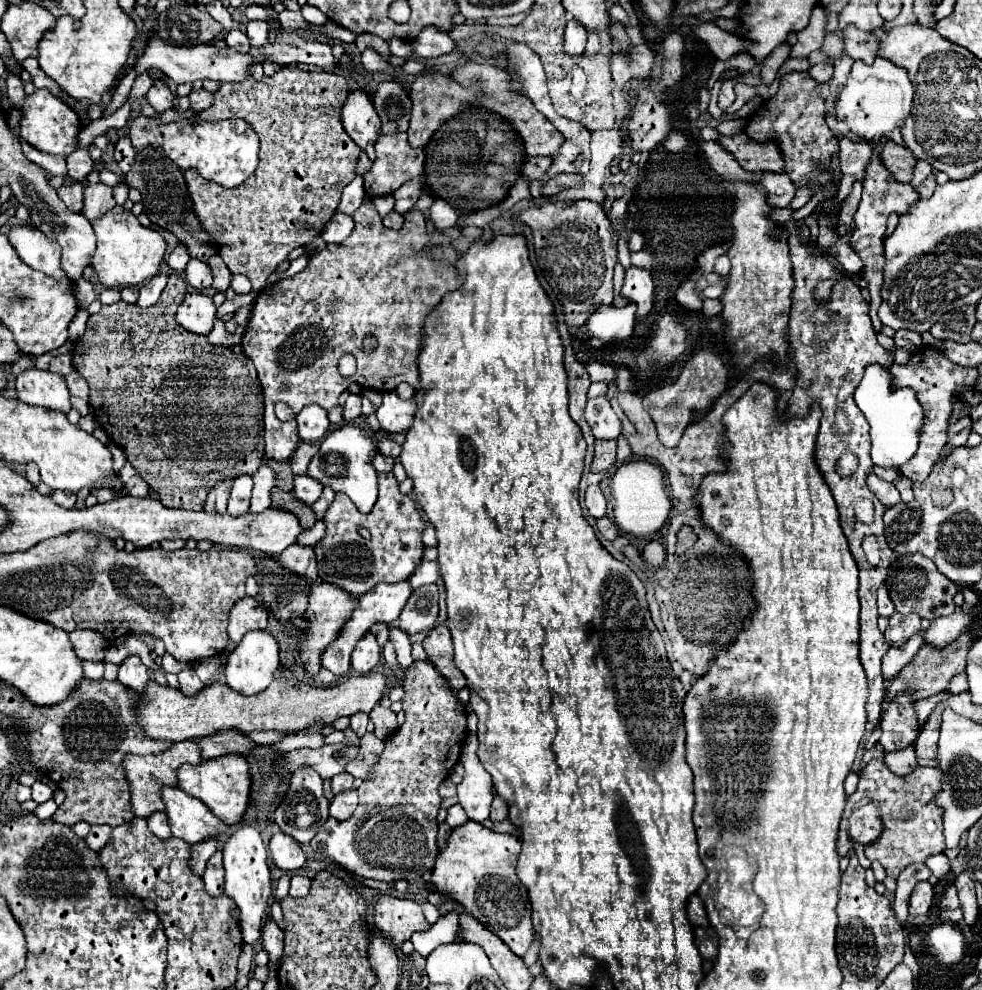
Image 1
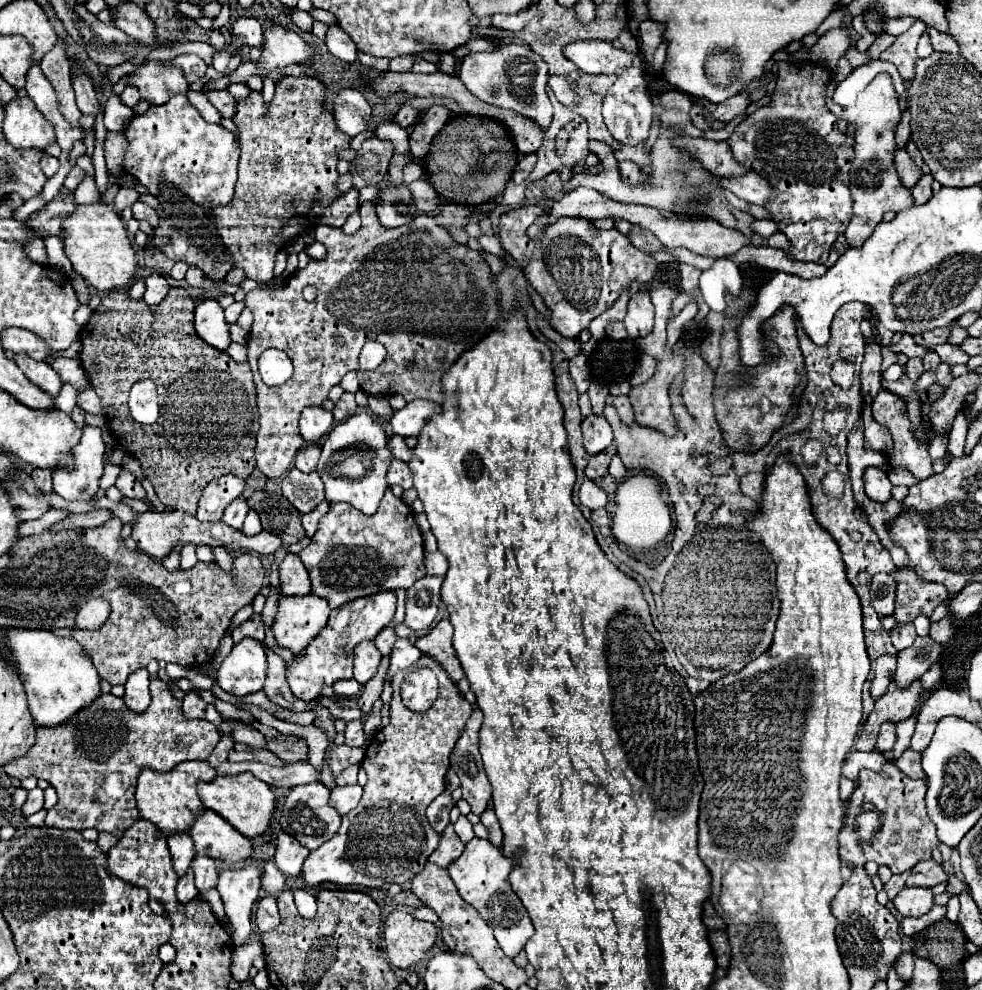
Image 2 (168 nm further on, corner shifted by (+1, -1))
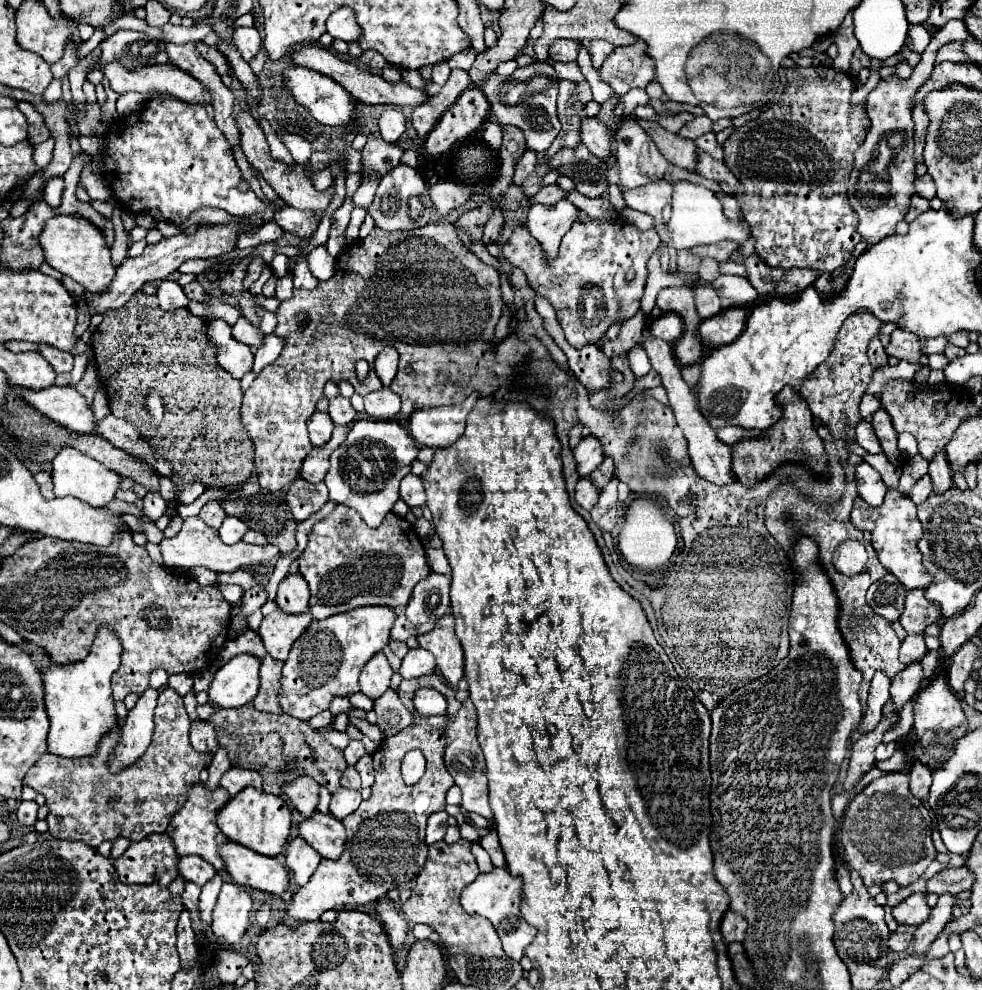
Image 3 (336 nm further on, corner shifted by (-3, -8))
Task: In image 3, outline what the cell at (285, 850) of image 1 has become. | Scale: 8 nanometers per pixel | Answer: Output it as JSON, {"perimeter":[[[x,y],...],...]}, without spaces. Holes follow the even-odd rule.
{"perimeter":[[[296,837],[290,841],[286,849],[286,865],[290,867],[292,879],[298,887],[308,883],[308,879],[312,877],[320,861],[322,861],[320,853],[316,853],[302,837]]]}

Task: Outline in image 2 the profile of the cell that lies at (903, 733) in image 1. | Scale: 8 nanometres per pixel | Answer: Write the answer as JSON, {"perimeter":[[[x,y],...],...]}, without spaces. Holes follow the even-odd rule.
{"perimeter":[[[886,720],[880,726],[880,734],[878,734],[878,742],[876,742],[876,750],[882,752],[884,756],[892,756],[892,748],[896,744],[896,722]]]}

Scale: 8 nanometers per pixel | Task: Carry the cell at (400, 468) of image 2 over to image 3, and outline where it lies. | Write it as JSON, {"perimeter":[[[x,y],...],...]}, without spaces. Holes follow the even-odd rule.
{"perimeter":[[[408,473],[402,483],[400,483],[400,497],[404,499],[404,503],[408,507],[422,507],[426,503],[426,495],[424,495],[424,485],[422,479]]]}

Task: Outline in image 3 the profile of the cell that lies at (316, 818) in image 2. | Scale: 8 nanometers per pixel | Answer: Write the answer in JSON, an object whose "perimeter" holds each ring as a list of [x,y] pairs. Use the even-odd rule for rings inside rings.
{"perimeter":[[[316,813],[312,819],[306,819],[298,825],[298,831],[304,841],[312,845],[324,859],[340,859],[344,851],[344,841],[346,841],[346,831],[342,821],[338,821],[332,815],[322,815]]]}

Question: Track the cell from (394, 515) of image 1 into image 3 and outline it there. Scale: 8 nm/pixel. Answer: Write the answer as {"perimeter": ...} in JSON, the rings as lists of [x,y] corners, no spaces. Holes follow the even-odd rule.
{"perimeter":[[[336,505],[328,517],[324,517],[312,527],[308,535],[308,547],[300,555],[298,565],[300,575],[310,585],[310,615],[314,619],[326,619],[330,615],[352,611],[356,607],[366,605],[386,605],[392,609],[404,607],[412,595],[414,585],[430,575],[424,545],[416,535],[414,527],[406,519],[390,513],[380,527],[372,529],[362,521],[356,509],[344,505]]]}

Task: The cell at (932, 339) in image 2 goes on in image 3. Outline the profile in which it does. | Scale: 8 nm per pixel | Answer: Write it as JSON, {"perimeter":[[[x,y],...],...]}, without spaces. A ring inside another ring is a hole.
{"perimeter":[[[894,329],[892,331],[892,341],[886,347],[886,355],[916,363],[922,357],[920,341],[916,339],[916,335],[912,335],[912,333],[904,331],[904,329]]]}

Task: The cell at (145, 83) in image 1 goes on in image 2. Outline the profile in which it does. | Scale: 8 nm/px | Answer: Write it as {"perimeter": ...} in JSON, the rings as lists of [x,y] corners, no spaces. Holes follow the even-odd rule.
{"perimeter":[[[126,86],[124,92],[120,94],[120,100],[126,104],[126,106],[136,106],[140,102],[140,92],[134,88],[134,86]]]}

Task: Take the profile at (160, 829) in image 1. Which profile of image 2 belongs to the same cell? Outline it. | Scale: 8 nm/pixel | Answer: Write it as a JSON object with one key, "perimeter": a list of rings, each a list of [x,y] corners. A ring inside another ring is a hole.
{"perimeter":[[[174,832],[174,834],[168,834],[168,846],[170,846],[172,860],[174,860],[174,868],[178,876],[182,876],[194,858],[192,840],[188,840],[186,832]]]}

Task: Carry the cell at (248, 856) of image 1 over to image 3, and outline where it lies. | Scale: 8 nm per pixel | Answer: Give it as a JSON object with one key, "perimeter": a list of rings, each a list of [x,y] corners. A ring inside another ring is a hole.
{"perimeter":[[[224,883],[212,911],[212,931],[218,939],[234,945],[242,939],[250,919],[252,899],[234,883]]]}

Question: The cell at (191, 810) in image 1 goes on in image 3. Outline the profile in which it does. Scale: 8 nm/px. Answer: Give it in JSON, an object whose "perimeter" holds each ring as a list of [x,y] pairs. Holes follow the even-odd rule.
{"perimeter":[[[232,841],[220,847],[220,855],[226,861],[226,871],[238,885],[246,885],[278,897],[290,885],[288,869],[274,857],[260,855]]]}

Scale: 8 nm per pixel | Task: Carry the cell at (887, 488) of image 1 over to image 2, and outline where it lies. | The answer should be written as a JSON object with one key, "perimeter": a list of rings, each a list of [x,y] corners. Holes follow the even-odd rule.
{"perimeter":[[[868,468],[864,472],[864,488],[866,496],[876,502],[888,502],[892,498],[892,484],[886,476],[886,472],[878,468]]]}

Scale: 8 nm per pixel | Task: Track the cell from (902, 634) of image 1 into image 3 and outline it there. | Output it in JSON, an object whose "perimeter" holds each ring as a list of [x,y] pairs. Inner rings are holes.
{"perimeter":[[[908,635],[900,647],[900,661],[904,665],[910,665],[914,661],[920,661],[924,657],[924,653],[926,653],[924,637],[922,635]]]}

